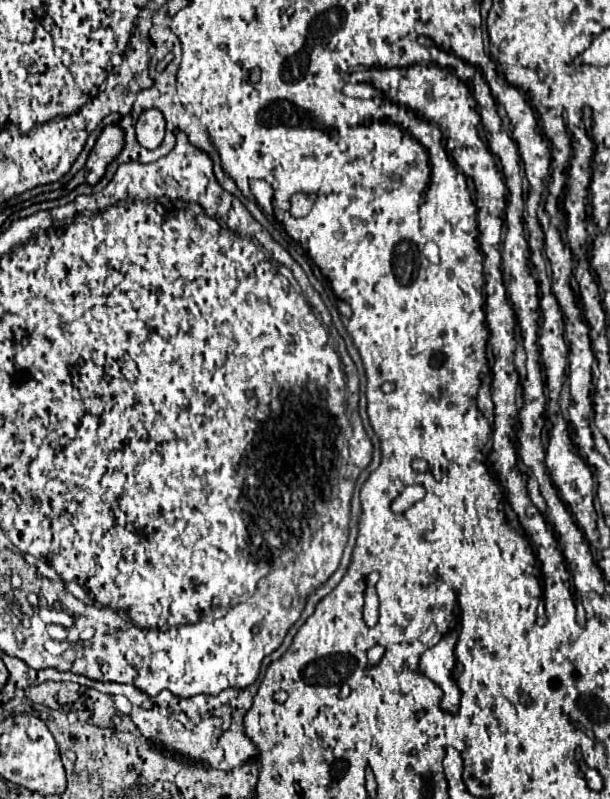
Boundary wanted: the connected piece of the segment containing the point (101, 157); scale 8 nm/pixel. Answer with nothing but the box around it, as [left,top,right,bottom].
[67,126,123,188]

